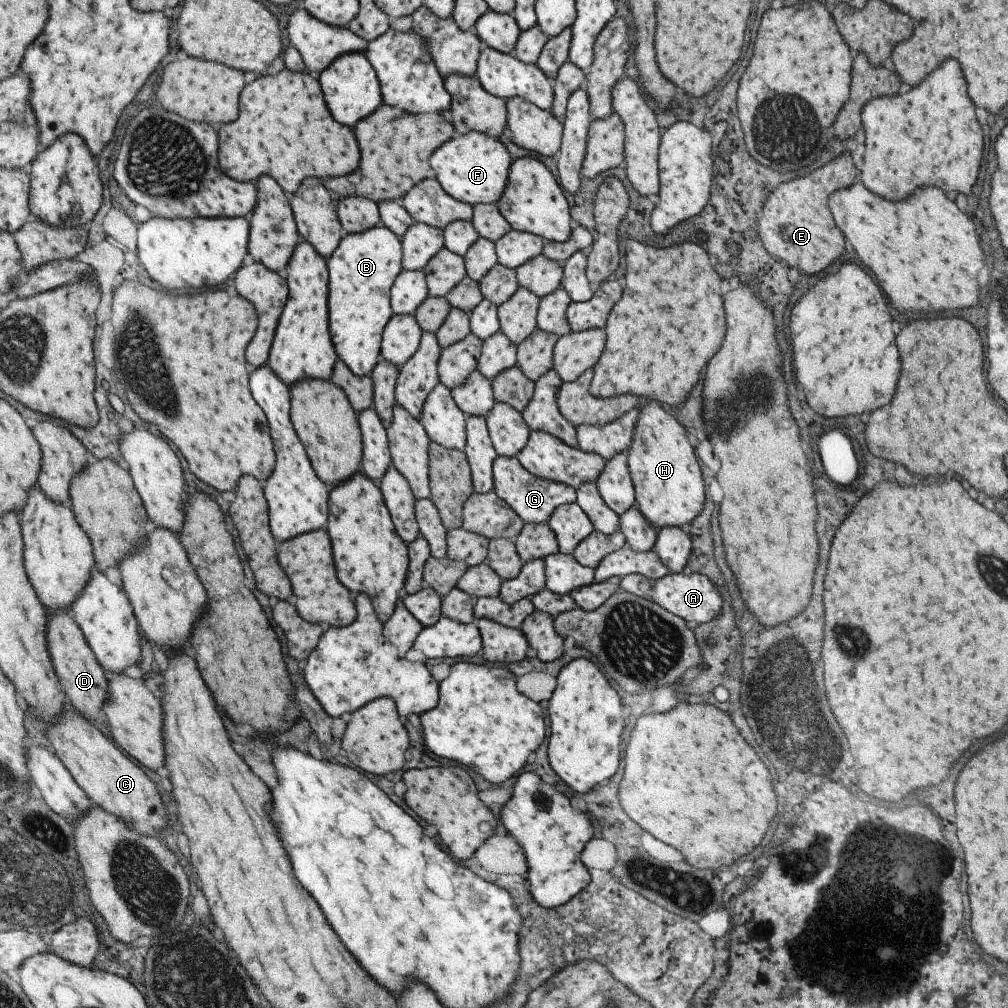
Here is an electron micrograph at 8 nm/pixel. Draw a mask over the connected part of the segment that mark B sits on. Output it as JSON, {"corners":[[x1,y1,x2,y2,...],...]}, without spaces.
{"corners":[[380,224,361,233,344,233,336,250,327,258,329,268,328,318,331,339,339,358,358,376,370,375,381,358,383,330,393,315,391,288,398,273,402,272,402,257,401,237,386,225]]}

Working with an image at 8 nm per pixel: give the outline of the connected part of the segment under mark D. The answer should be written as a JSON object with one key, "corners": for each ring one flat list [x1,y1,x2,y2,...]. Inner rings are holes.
{"corners":[[55,611,47,624,47,645,54,665,59,686,66,693,67,700,77,713,83,715,96,728,105,730,103,706,109,699,108,674,97,661,90,645,86,642,80,627,69,612]]}

